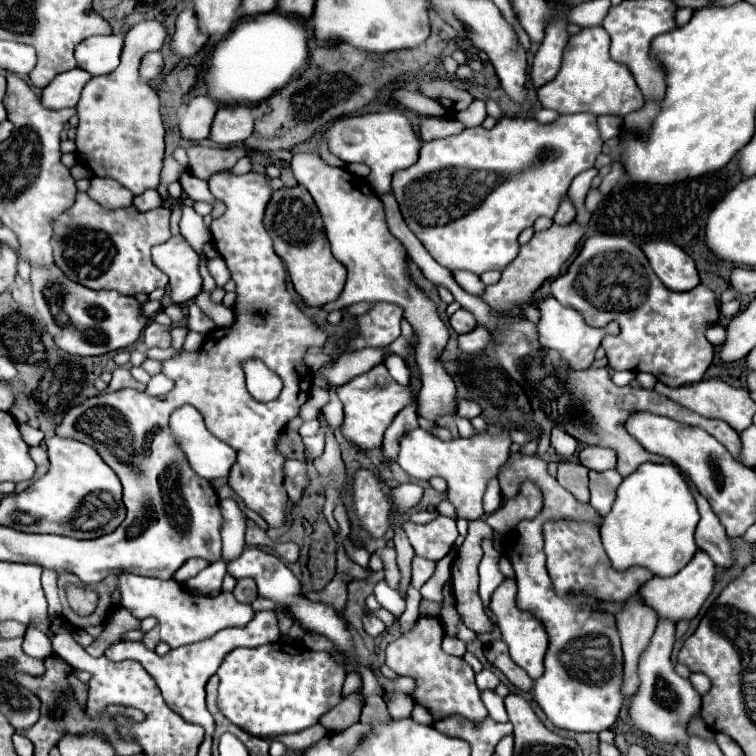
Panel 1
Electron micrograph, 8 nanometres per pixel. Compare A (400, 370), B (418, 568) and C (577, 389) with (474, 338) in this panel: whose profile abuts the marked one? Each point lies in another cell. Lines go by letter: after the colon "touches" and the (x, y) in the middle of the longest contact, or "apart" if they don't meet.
A: apart
B: apart
C: touches (490, 333)

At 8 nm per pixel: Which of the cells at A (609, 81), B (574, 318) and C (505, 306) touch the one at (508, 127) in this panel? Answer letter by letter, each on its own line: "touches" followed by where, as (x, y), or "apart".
A: touches (579, 112)
B: apart
C: touches (513, 259)

